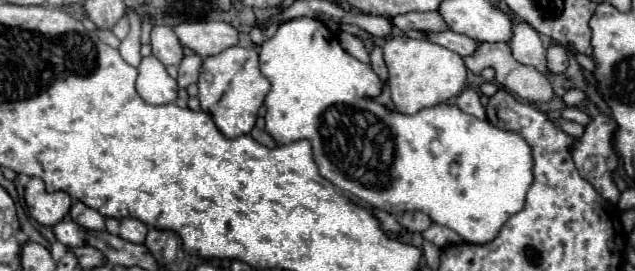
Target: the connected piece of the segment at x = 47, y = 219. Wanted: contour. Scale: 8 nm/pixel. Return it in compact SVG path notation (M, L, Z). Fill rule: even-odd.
M32 177L26 185L26 205L30 209L30 215L40 225L56 225L64 219L64 215L72 207L72 197L64 191L48 193L44 187L44 181L38 177Z

